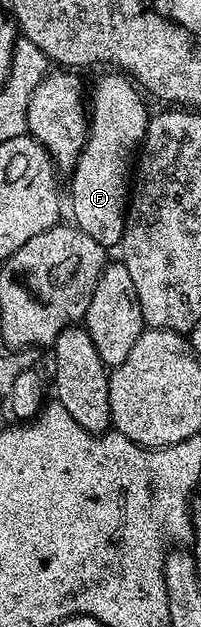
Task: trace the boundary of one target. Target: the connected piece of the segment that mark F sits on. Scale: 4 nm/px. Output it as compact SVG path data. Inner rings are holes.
M115 71L108 73L111 74L101 78L91 93L91 117L89 116L87 143L83 146L83 153L79 156L79 162L75 165L71 175L73 176L71 179L71 213L75 216L73 218L74 224L82 233L97 239L97 243L101 243L104 247L118 246L122 242L129 204L129 169L127 173L127 164L130 161L132 164L133 154L146 138L149 124L149 112L147 113L147 105L143 102L142 97L144 94L126 76Z

